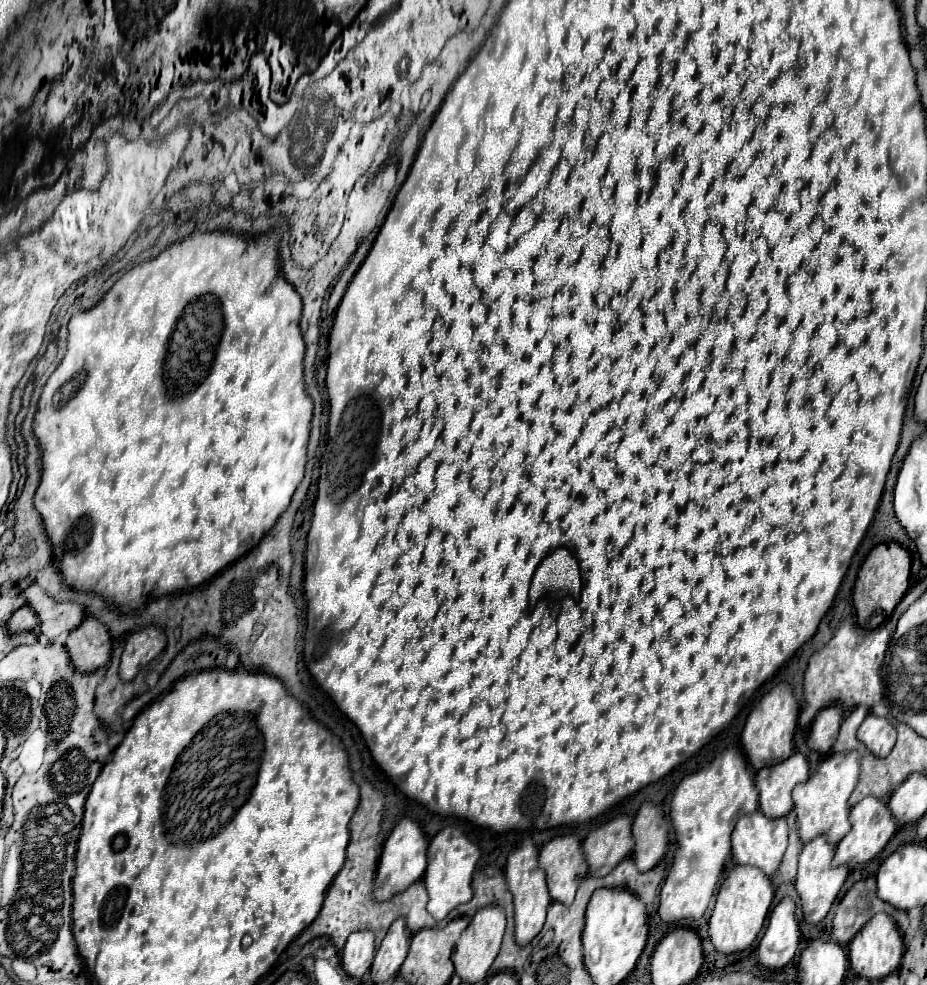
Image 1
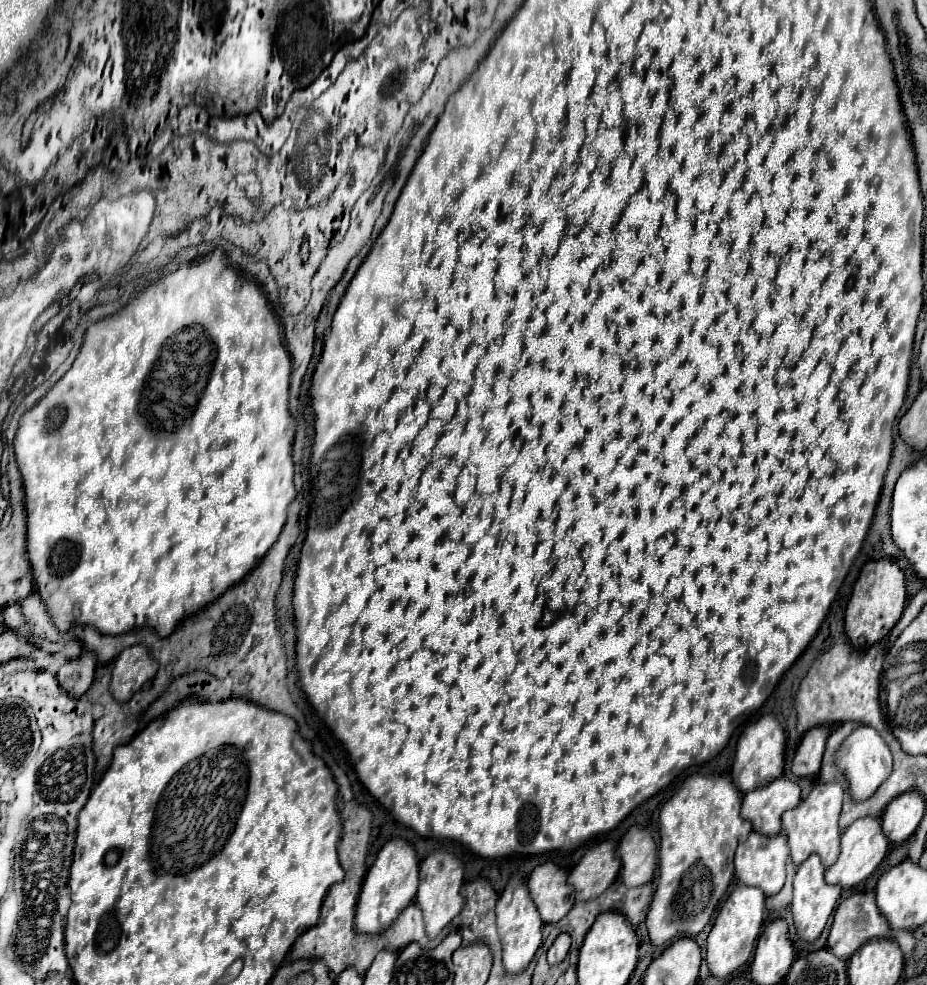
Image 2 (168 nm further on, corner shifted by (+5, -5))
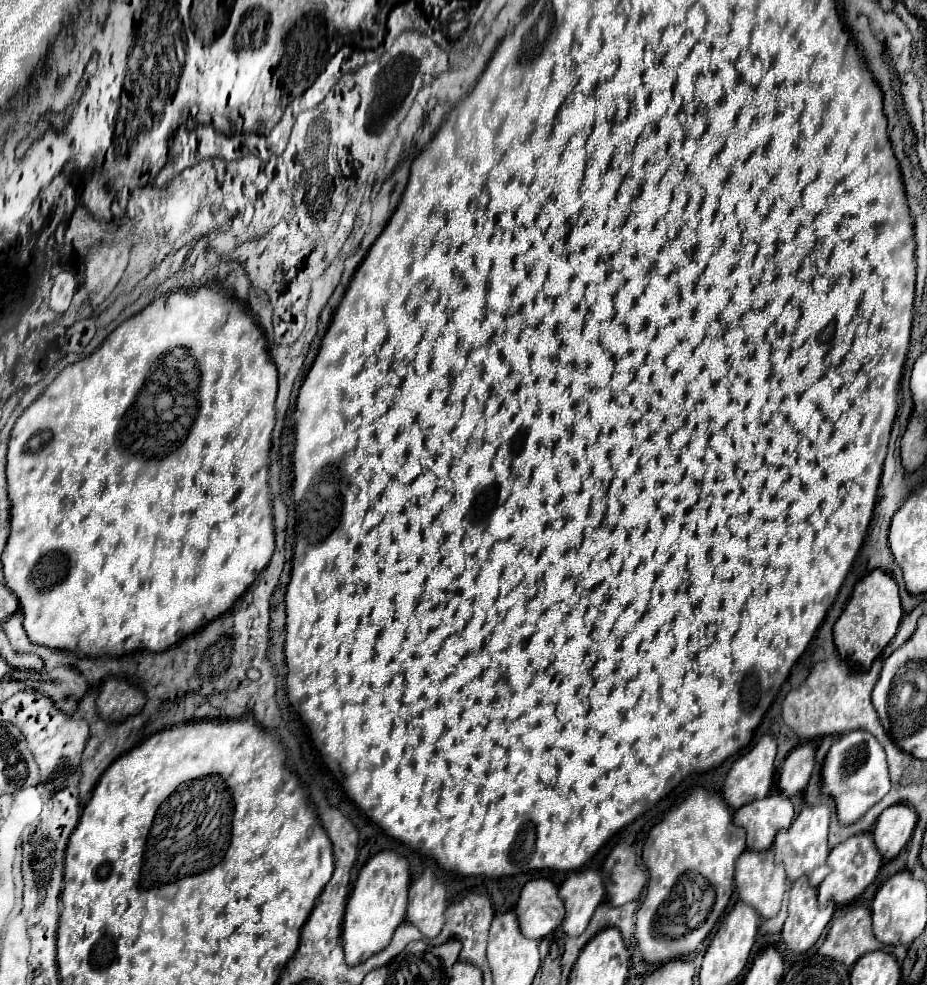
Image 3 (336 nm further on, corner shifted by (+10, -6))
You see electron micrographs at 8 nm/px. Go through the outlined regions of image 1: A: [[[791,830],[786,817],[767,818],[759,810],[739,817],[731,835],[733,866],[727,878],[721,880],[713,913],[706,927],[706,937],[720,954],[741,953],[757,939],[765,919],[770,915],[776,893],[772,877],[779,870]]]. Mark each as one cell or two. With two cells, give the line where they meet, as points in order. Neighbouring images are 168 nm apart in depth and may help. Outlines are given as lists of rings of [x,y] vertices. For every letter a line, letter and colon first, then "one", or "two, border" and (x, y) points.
A: two, border (733, 864), (758, 867), (771, 878)

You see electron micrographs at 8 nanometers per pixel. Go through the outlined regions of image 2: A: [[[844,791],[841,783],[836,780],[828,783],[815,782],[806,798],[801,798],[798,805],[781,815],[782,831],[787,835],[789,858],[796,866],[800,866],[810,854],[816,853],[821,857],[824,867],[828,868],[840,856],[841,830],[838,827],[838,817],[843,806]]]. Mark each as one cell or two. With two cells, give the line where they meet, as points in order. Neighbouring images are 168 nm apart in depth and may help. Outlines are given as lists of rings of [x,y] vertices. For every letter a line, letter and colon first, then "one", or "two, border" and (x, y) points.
A: one

